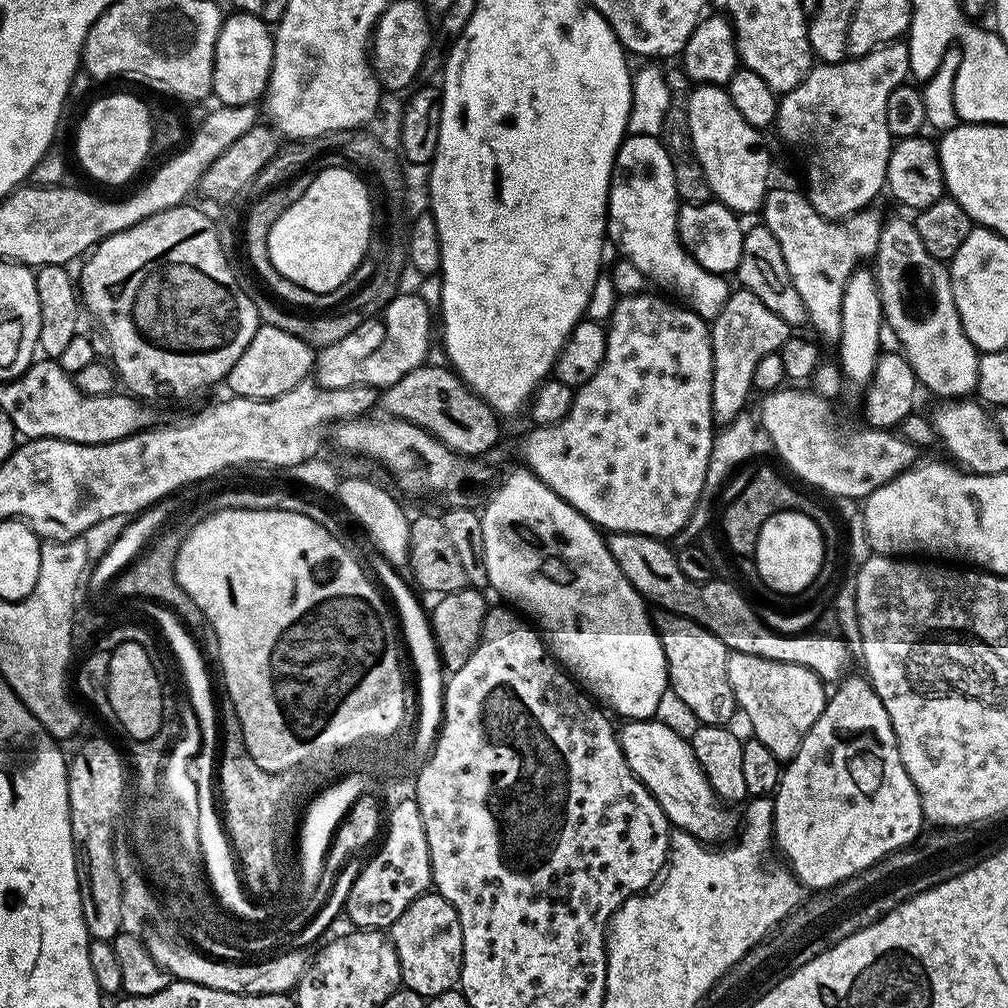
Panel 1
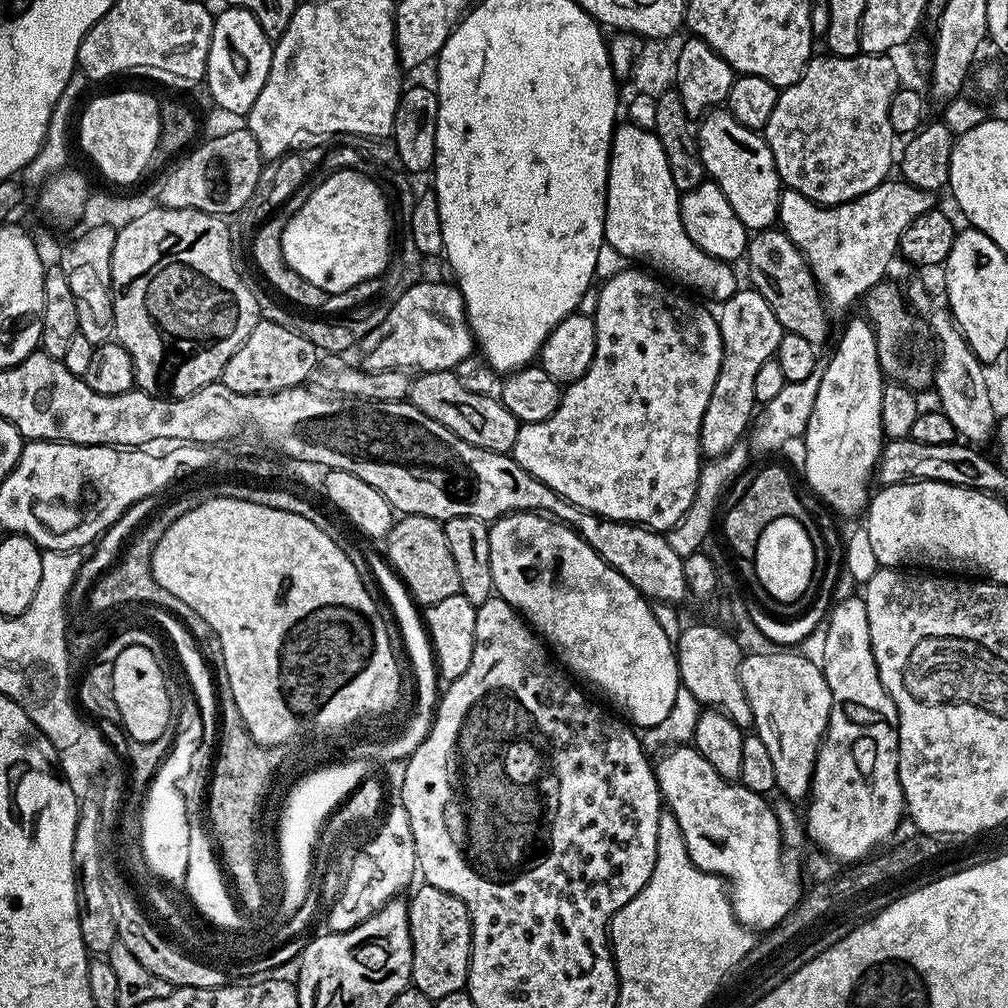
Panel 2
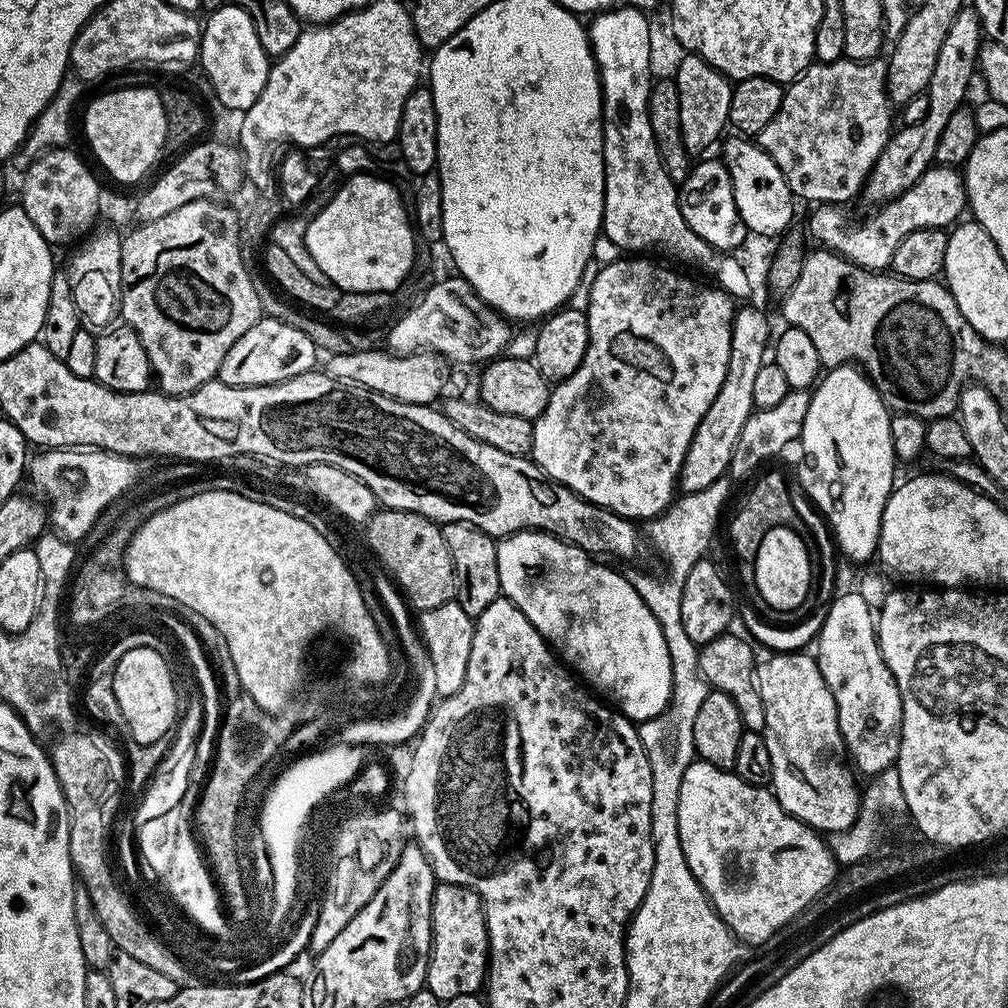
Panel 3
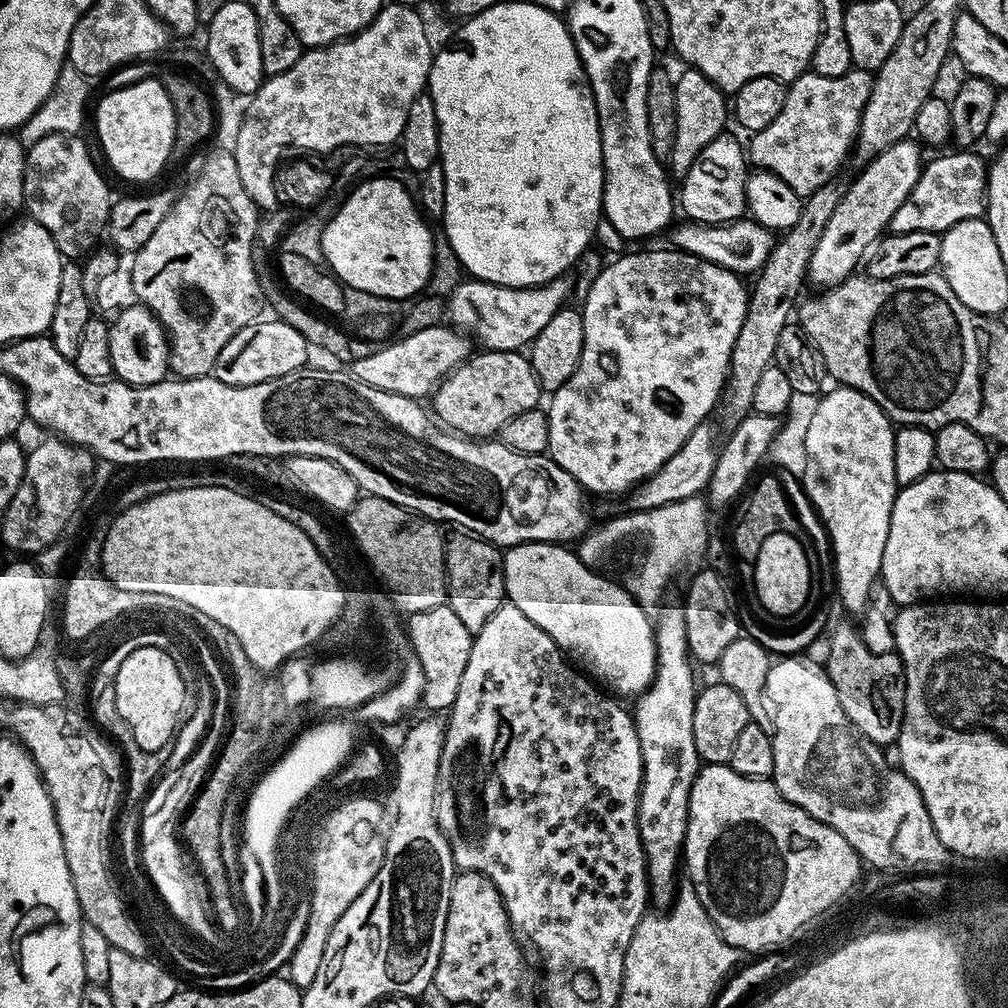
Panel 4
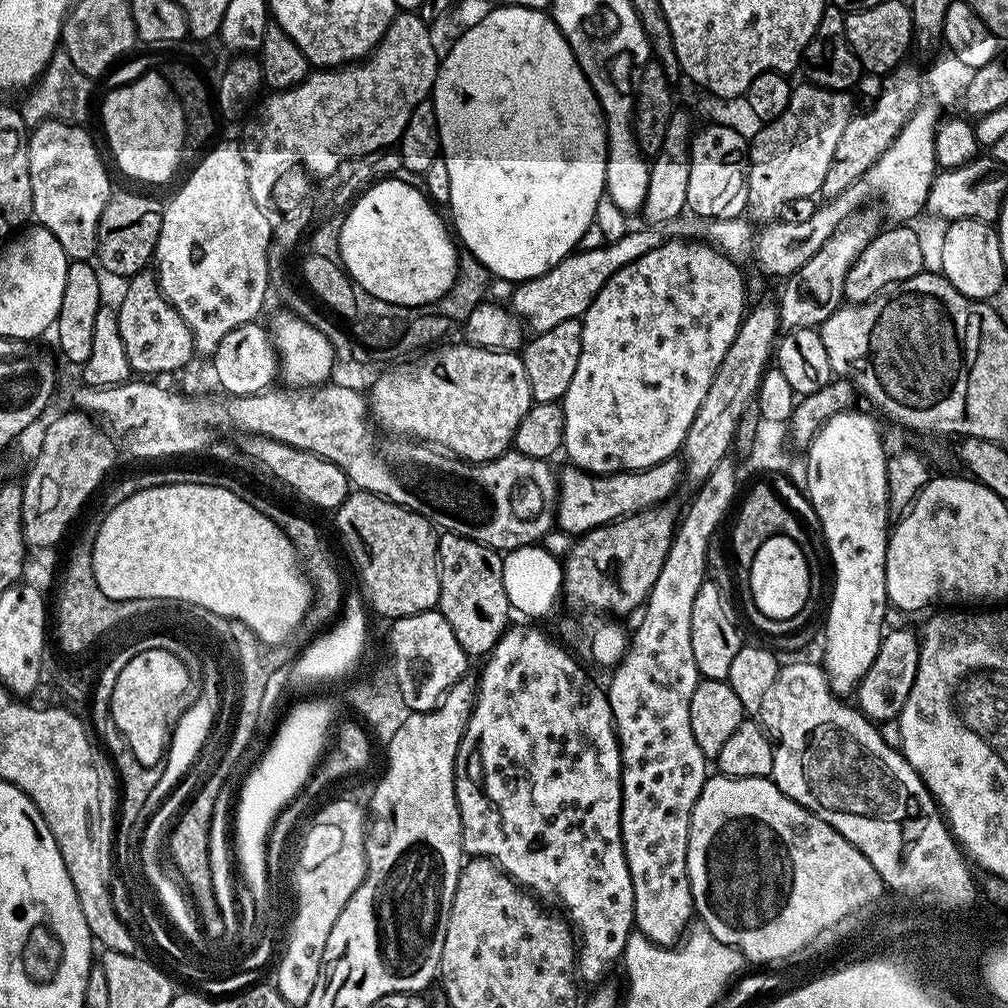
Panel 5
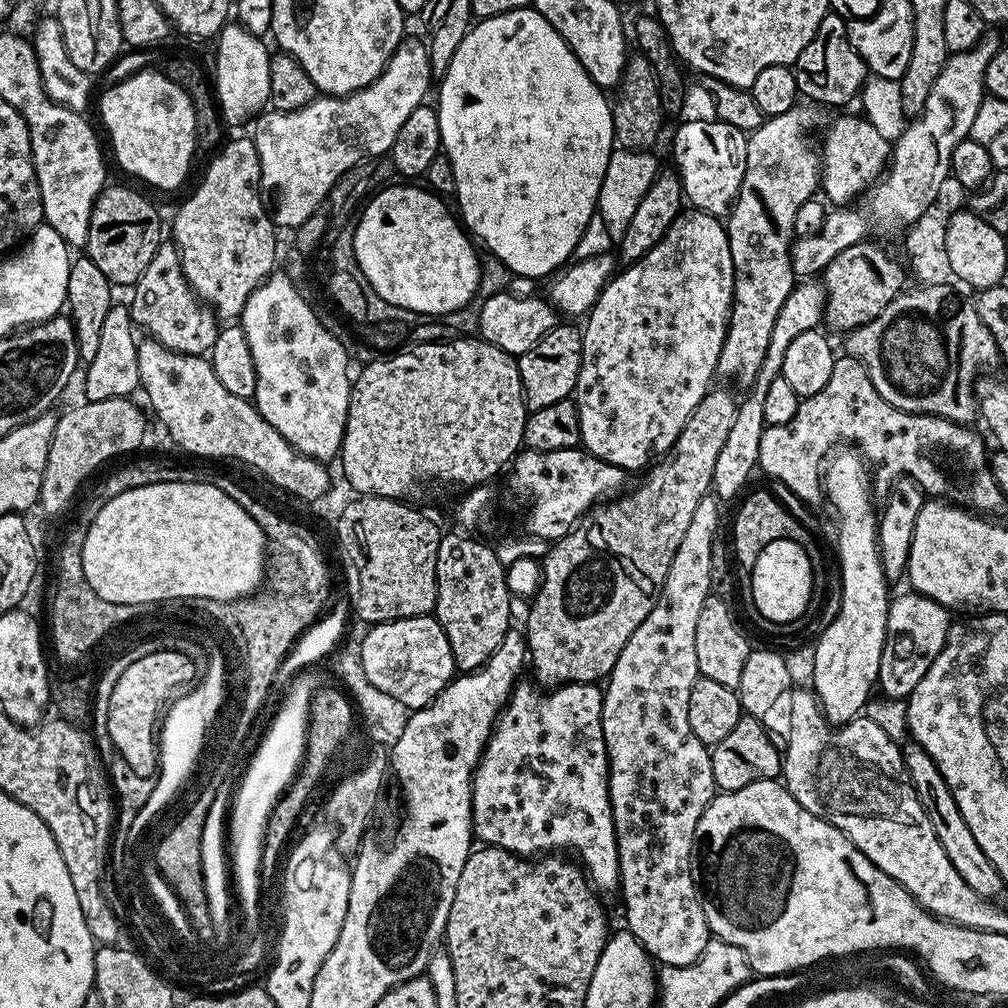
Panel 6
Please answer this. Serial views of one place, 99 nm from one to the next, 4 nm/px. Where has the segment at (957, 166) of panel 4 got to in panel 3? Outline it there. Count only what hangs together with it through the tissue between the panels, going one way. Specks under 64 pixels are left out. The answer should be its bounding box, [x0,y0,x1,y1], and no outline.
[807,166,968,270]

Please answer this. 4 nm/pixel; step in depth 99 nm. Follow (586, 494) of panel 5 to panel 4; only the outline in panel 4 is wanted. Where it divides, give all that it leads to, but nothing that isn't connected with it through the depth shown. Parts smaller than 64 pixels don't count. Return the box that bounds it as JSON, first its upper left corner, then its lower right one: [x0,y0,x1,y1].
[627,422,718,512]

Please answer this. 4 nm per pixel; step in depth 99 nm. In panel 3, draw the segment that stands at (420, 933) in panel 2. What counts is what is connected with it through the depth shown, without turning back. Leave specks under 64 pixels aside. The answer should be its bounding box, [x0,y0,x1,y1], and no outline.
[426,883,489,1002]

